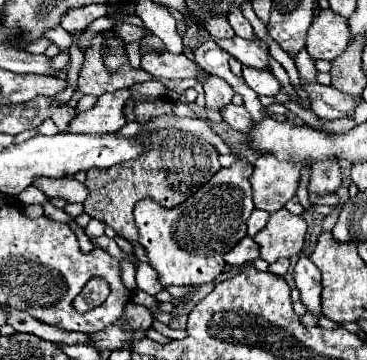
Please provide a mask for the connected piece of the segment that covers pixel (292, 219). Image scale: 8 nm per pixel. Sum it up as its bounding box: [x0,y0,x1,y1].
[254,209,306,263]

